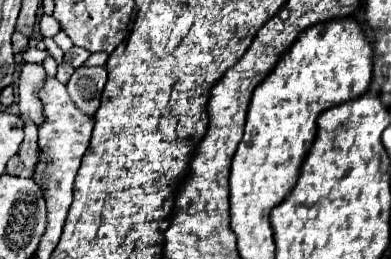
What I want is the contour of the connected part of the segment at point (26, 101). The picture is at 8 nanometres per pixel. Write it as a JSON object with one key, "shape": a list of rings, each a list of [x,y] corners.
{"shape":[[[22,64],[20,80],[18,80],[18,108],[20,108],[20,118],[30,120],[36,126],[42,126],[44,122],[44,110],[42,110],[42,100],[38,96],[40,88],[44,86],[44,66],[42,64]]]}

